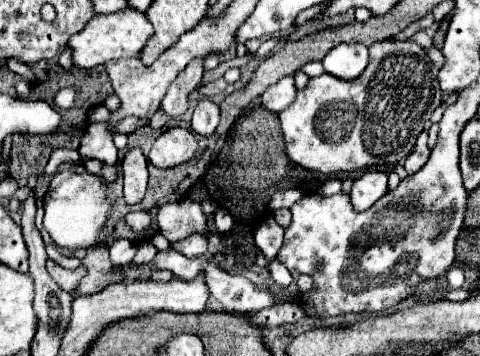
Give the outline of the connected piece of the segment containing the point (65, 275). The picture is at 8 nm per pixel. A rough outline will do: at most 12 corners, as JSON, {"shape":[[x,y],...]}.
{"shape":[[47,260],[47,272],[65,292],[75,292],[87,270],[61,268]]}

